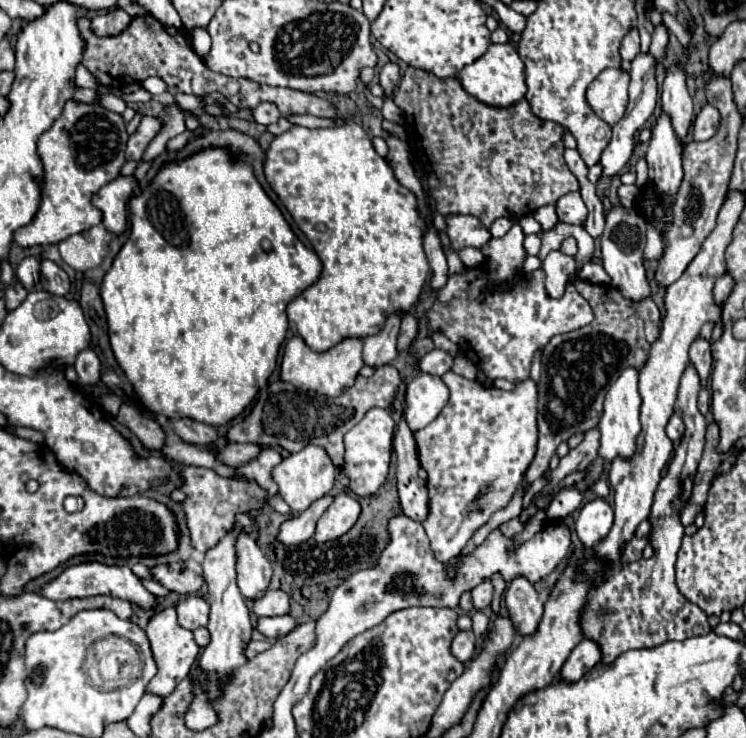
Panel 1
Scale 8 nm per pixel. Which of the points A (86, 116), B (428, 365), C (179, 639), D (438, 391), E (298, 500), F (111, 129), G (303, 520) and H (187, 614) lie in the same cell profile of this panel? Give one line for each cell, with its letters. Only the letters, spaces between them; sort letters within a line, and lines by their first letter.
A F
B
C
D
E
G
H

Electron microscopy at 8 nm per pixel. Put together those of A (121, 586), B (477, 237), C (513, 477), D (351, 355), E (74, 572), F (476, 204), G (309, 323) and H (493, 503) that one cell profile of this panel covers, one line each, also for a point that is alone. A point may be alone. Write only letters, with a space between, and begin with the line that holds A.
A E
B
C H
D
F
G

